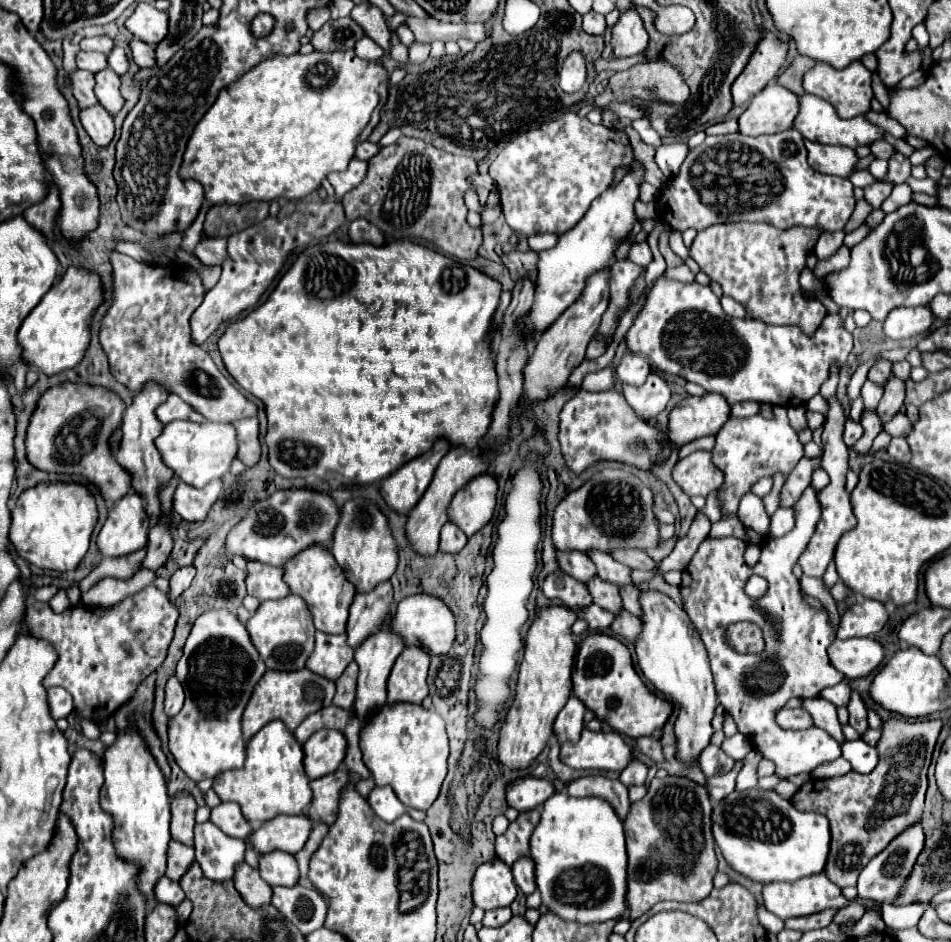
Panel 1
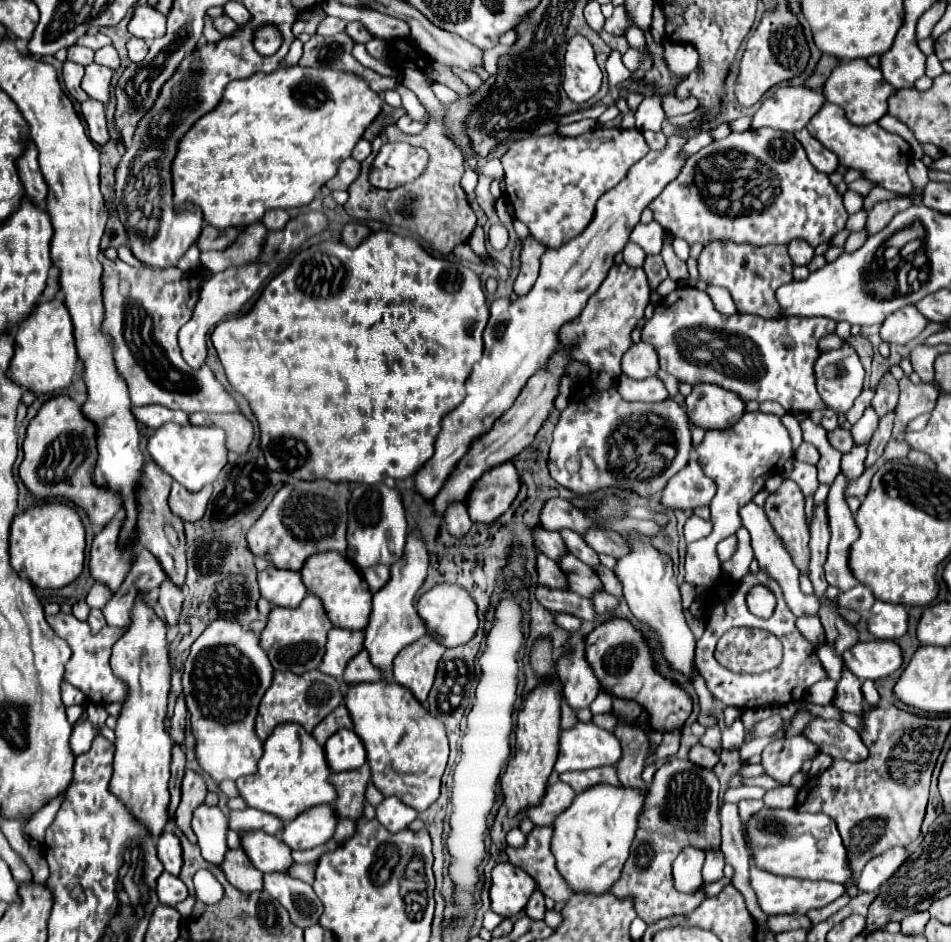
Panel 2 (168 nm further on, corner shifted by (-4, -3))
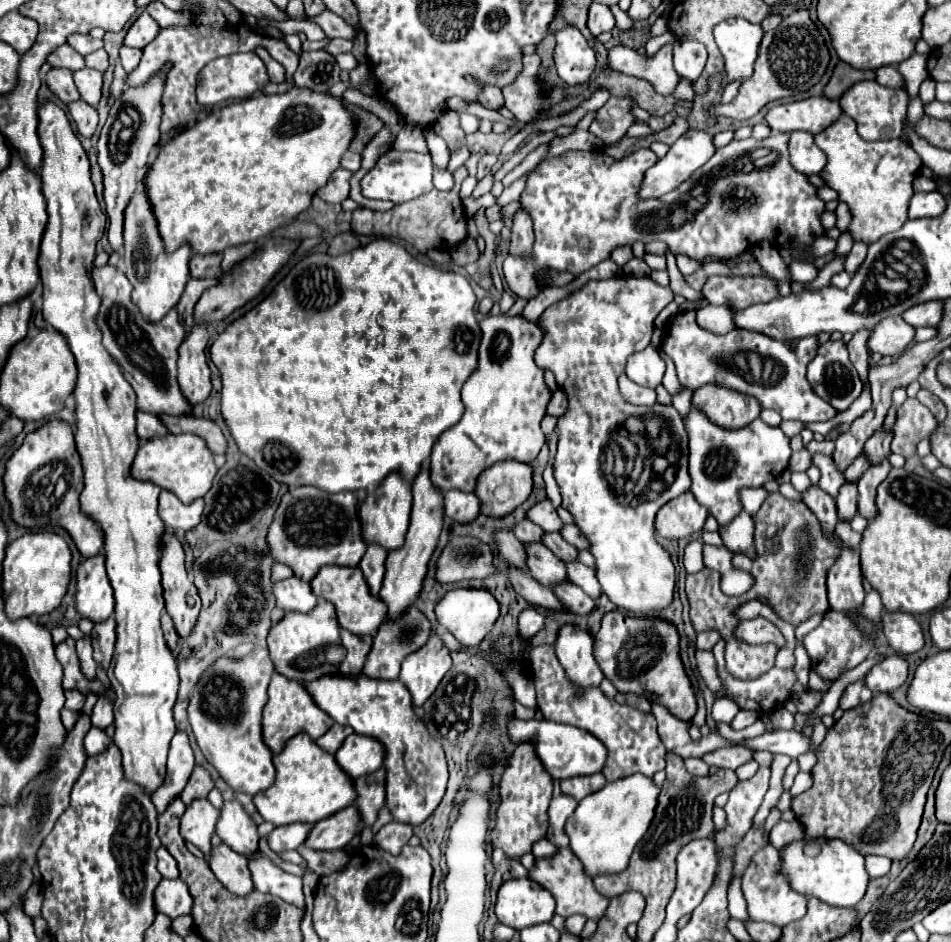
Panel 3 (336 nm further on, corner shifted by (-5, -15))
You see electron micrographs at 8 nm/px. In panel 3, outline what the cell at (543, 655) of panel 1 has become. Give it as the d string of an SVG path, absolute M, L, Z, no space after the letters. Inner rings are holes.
M524 743L516 747L510 759L510 767L504 771L498 785L500 803L496 809L496 827L492 845L502 849L508 857L522 857L530 853L532 845L540 839L546 839L548 829L548 803L552 799L552 777L540 765L540 759L534 753L534 747Z

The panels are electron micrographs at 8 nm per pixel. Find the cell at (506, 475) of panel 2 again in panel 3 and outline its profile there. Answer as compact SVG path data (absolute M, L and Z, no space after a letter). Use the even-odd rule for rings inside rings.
M500 461L494 463L492 467L488 467L476 485L476 495L480 495L482 499L482 513L484 515L494 515L494 517L502 517L510 511L514 511L518 505L522 505L528 495L532 491L532 467L528 463L520 463L520 461Z

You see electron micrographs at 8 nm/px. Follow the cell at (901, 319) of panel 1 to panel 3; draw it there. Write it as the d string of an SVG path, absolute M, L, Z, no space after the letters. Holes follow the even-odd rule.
M894 315L892 319L880 319L868 339L868 349L880 355L902 355L912 341L914 327L910 327L900 315Z

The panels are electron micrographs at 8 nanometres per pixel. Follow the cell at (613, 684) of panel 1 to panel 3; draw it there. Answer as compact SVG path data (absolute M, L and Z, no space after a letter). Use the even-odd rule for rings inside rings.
M608 611L596 633L594 657L618 691L652 697L684 721L690 721L696 713L694 689L680 659L680 635L672 623L656 617L630 617L622 611Z

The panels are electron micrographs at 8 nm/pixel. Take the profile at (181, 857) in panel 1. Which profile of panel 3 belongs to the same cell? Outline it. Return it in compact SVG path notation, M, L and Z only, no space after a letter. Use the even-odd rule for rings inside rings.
M160 847L156 851L156 855L158 855L158 871L160 871L160 875L166 877L166 879L176 879L178 877L178 867L176 867L174 857L168 851L164 851L164 847Z

